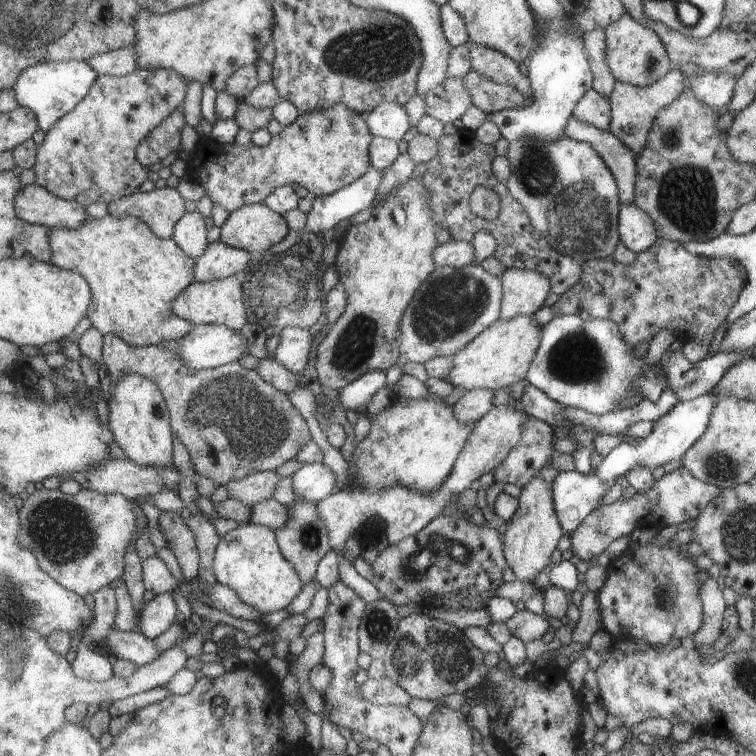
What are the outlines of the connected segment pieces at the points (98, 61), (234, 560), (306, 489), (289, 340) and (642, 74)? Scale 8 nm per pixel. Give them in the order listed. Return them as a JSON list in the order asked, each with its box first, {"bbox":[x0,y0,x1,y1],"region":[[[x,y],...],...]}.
[{"bbox":[87,46,138,77],"region":[[[133,46],[91,56],[87,61],[100,75],[121,77],[138,69],[138,55]]]},{"bbox":[213,522,302,614],"region":[[[252,522],[230,531],[216,547],[213,569],[218,583],[231,588],[249,607],[257,608],[263,614],[284,610],[300,594],[302,578],[296,572],[295,565],[281,552],[277,534],[271,528]]]},{"bbox":[290,463,338,504],"region":[[[306,463],[290,477],[292,477],[293,489],[297,500],[306,499],[307,501],[316,504],[335,492],[338,483],[335,473],[333,473],[332,469],[328,468],[324,463]]]},{"bbox":[272,327,312,376],"region":[[[284,327],[280,334],[280,346],[272,357],[294,374],[301,376],[312,351],[312,334],[309,329],[300,327]]]},{"bbox":[605,10,670,87],"region":[[[627,10],[620,20],[605,28],[606,58],[617,81],[643,87],[654,84],[670,71],[667,47],[654,29],[640,24]]]}]

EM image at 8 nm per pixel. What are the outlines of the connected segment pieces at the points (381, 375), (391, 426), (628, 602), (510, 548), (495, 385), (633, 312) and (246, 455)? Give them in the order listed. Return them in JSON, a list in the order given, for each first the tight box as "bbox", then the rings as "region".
[{"bbox":[339,369,387,411],"region":[[[384,369],[366,371],[339,391],[340,404],[346,411],[356,411],[360,405],[366,404],[380,388],[387,385],[386,375],[387,371]]]},{"bbox":[348,391,476,494],"region":[[[392,391],[390,398],[390,408],[380,416],[371,416],[368,436],[354,448],[354,463],[350,462],[348,479],[351,482],[348,488],[374,492],[382,491],[384,487],[402,485],[422,494],[439,491],[448,480],[455,463],[458,462],[476,423],[462,424],[455,416],[453,406],[445,403],[444,398],[440,396],[406,399]]]},{"bbox":[597,541,703,646],"region":[[[668,541],[663,547],[656,544],[632,544],[607,566],[608,578],[604,586],[597,592],[601,614],[602,629],[616,638],[630,636],[644,638],[652,646],[664,646],[672,638],[682,640],[692,636],[702,626],[703,606],[699,597],[701,584],[698,573],[701,569],[692,564],[690,557],[683,558],[678,551],[680,546],[674,541]]]},{"bbox":[503,462,565,581],"region":[[[552,462],[545,464],[535,472],[534,478],[530,479],[522,488],[519,495],[519,505],[514,513],[514,516],[507,521],[507,531],[503,539],[503,553],[505,554],[505,561],[518,580],[532,581],[542,571],[544,566],[550,562],[552,551],[556,548],[558,540],[562,538],[565,530],[560,526],[559,515],[556,512],[554,505],[553,488],[555,478],[561,473],[559,469],[554,468]]]},{"bbox":[444,315,544,391],"region":[[[533,315],[495,320],[486,331],[482,331],[452,357],[452,370],[444,380],[467,391],[479,388],[495,391],[502,387],[511,387],[526,378],[541,343],[543,328],[544,325],[540,326]]]},{"bbox":[552,237,746,346],"region":[[[658,237],[657,241],[646,251],[637,253],[634,262],[629,265],[622,264],[614,258],[590,259],[583,264],[583,275],[578,283],[566,291],[552,305],[555,316],[578,313],[584,319],[605,318],[619,324],[624,340],[631,346],[638,346],[641,342],[650,341],[662,328],[675,332],[677,339],[697,338],[703,343],[710,344],[714,330],[726,320],[732,307],[738,302],[744,282],[746,282],[746,269],[739,263],[738,252],[735,257],[707,257],[692,254],[682,243]]]},{"bbox":[102,333,310,485],"region":[[[106,333],[103,338],[102,360],[109,369],[112,386],[128,371],[148,377],[159,385],[170,407],[171,428],[187,448],[195,472],[219,485],[243,479],[255,472],[276,471],[278,466],[294,458],[302,446],[310,442],[306,422],[288,396],[265,381],[258,371],[248,370],[238,361],[213,369],[193,369],[183,363],[174,349],[169,350],[161,345],[131,348],[119,336],[110,333]]]}]

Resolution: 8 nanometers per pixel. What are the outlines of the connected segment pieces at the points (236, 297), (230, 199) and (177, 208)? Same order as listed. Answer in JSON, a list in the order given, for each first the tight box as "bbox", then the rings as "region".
[{"bbox":[174,275,247,331],"region":[[[239,275],[215,281],[195,281],[174,302],[176,316],[199,324],[215,324],[240,331],[247,323],[247,305],[243,299],[243,278]]]},{"bbox":[186,103,374,212],"region":[[[336,103],[332,108],[299,114],[292,124],[275,134],[266,147],[257,147],[252,143],[238,145],[236,142],[223,145],[215,143],[212,135],[204,136],[187,161],[186,176],[204,188],[206,197],[230,212],[244,205],[263,203],[271,192],[284,185],[300,185],[316,197],[331,195],[354,182],[371,167],[370,146],[374,134],[367,118],[368,114],[354,112],[348,105]]]},{"bbox":[107,187,184,239],"region":[[[163,187],[146,193],[132,193],[107,203],[109,214],[113,217],[136,217],[144,221],[156,236],[167,239],[172,236],[176,222],[184,216],[184,198],[176,188]]]}]

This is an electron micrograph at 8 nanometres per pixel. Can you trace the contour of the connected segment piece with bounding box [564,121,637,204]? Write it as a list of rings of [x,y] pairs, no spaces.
[[[573,121],[564,134],[577,141],[584,140],[594,146],[595,151],[603,158],[618,181],[619,199],[622,204],[632,203],[635,197],[637,173],[636,154],[610,131],[587,129]]]

